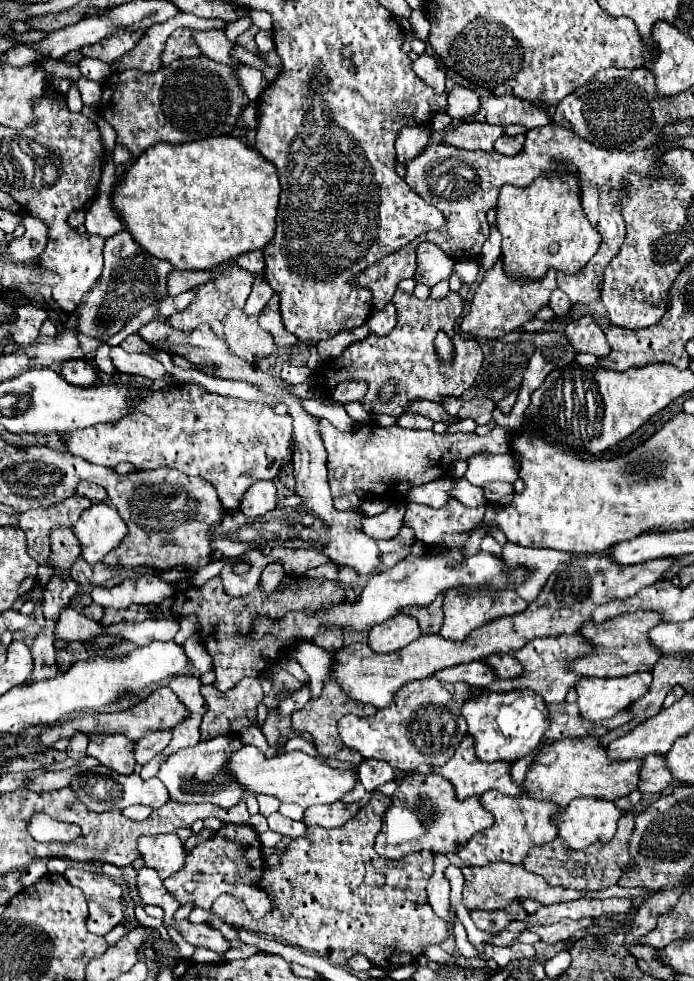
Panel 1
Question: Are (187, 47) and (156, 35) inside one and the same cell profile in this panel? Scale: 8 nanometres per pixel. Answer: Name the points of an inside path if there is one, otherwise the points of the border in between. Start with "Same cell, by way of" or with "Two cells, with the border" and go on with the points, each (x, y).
Two cells, with the border (163, 65), (161, 58), (168, 37), (170, 37), (170, 35), (176, 29), (191, 28), (193, 32)

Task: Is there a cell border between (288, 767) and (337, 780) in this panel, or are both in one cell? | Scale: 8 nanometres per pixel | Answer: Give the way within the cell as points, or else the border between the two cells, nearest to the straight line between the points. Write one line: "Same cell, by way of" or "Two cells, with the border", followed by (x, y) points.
Same cell, by way of (305, 773)

